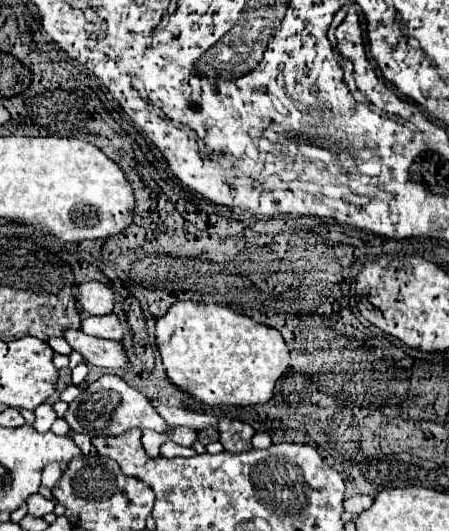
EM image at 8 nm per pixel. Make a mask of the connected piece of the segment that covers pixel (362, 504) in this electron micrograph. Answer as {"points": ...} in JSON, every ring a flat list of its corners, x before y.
{"points":[[352,495,350,499,344,501,344,509,346,509,348,513,358,515,358,513,366,511,366,509,372,505,372,501,374,501,374,497,370,497,370,495]]}

